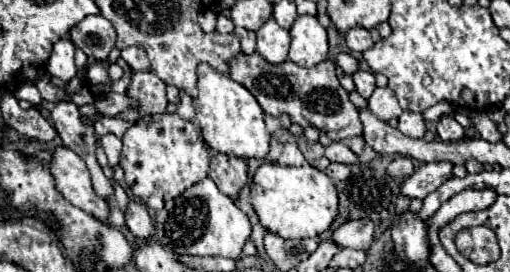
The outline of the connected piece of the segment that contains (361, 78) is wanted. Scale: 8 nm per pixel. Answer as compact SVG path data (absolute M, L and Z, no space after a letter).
M357 70L357 72L353 74L353 80L355 80L357 92L359 92L365 100L369 100L369 96L371 96L373 90L375 90L375 74L373 74L373 72Z

